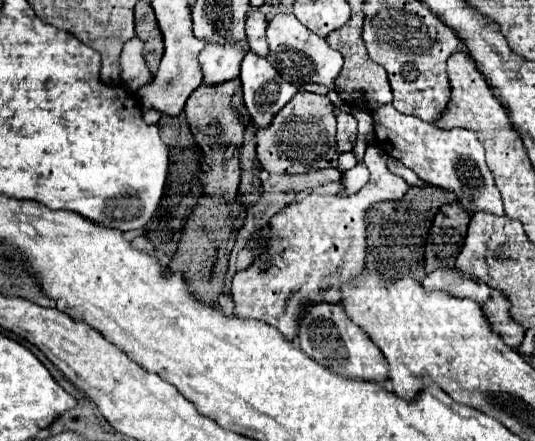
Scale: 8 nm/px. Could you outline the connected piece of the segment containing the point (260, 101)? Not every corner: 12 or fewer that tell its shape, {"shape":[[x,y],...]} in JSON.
{"shape":[[265,56],[241,62],[243,102],[257,126],[295,96]]}

